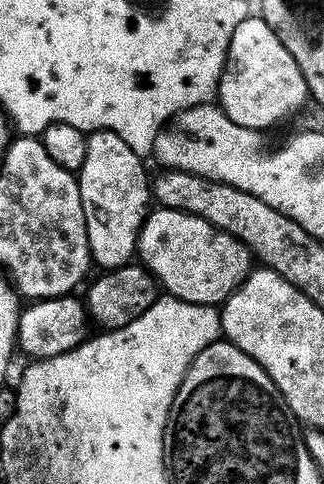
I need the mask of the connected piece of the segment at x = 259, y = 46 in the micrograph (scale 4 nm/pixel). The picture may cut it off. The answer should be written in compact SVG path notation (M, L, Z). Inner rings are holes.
M247 17L236 25L228 45L226 64L218 82L217 106L241 127L262 129L289 117L308 103L308 88L300 65L284 49L280 37L261 17Z

